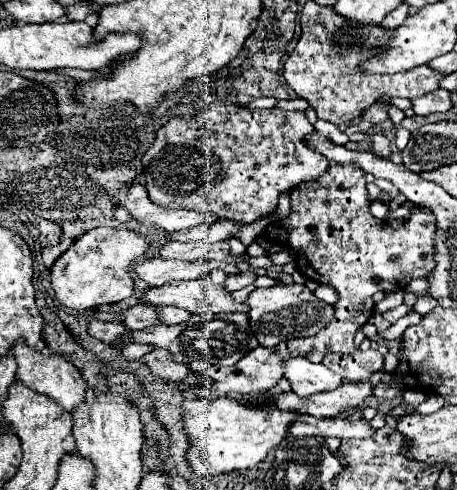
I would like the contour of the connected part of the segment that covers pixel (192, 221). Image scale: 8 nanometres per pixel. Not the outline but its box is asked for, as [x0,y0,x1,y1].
[114,180,218,232]

